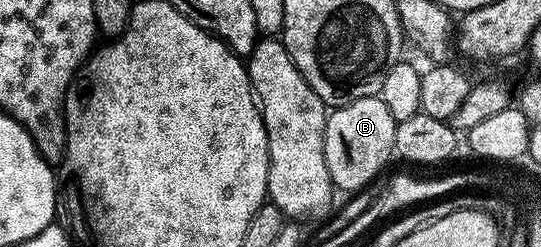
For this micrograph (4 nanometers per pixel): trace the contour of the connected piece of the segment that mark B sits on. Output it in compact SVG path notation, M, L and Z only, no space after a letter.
M379 95L358 98L358 102L350 102L341 108L331 109L324 121L324 153L326 166L330 170L330 178L337 189L344 192L356 192L364 188L384 167L388 159L394 156L394 134L398 121L386 110L386 102L380 100Z

